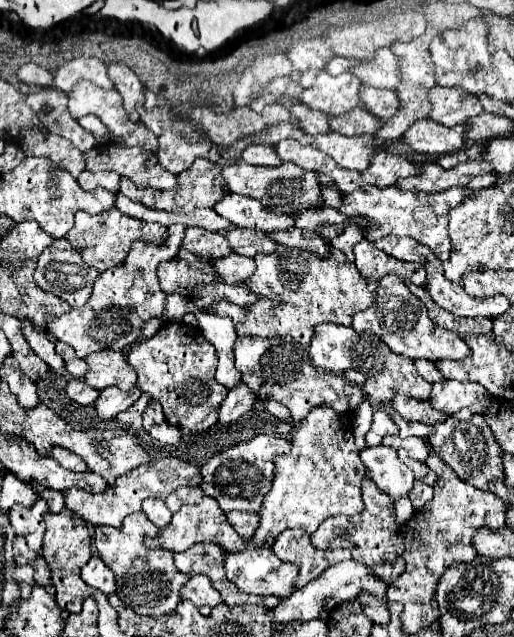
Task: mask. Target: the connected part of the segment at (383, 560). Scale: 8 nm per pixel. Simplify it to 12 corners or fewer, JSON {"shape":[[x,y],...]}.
{"shape":[[367,477],[365,509],[329,517],[311,535],[317,549],[349,549],[385,583],[403,563],[393,499]]}

